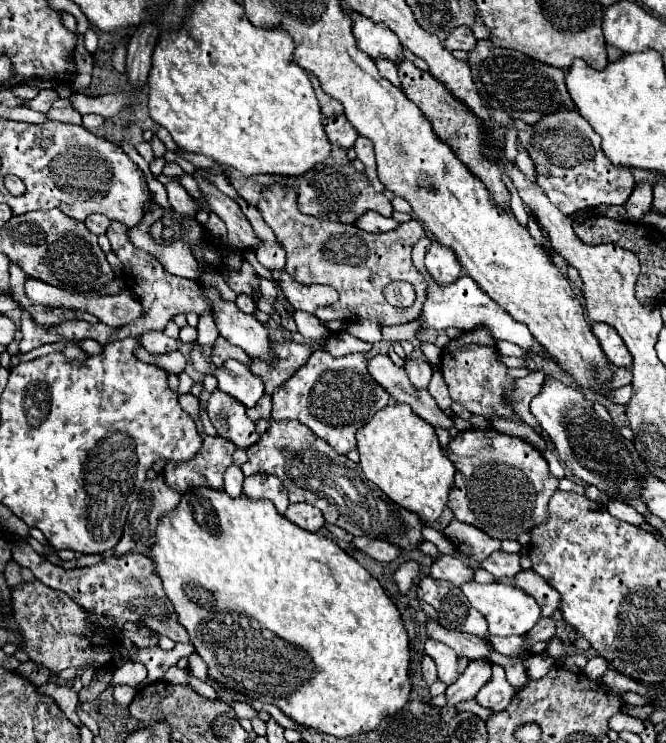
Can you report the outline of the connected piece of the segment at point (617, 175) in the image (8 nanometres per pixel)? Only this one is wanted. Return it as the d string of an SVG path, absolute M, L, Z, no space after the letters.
M556 109L534 125L522 125L518 129L518 141L534 161L536 183L564 215L598 205L624 205L636 185L632 171L612 165L602 153L598 133L572 109Z

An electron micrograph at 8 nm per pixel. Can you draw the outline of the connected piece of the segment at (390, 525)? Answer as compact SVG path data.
M258 419L254 425L260 441L246 449L248 461L242 465L244 475L276 475L284 483L290 503L306 501L318 507L326 523L336 525L354 537L364 535L382 539L402 549L416 549L416 545L422 543L420 531L424 523L418 519L418 515L394 505L394 501L390 501L374 483L362 477L358 463L352 463L346 455L340 455L330 445L326 445L326 441L314 437L306 425L298 421L276 419Z

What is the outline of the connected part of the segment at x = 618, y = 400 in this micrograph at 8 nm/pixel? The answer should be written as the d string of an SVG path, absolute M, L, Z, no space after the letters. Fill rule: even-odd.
M632 384L615 389L609 396L610 401L615 404L627 405L634 393Z

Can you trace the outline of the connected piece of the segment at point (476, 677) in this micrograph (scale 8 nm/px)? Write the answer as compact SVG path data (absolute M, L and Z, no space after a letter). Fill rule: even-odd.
M472 659L466 671L446 689L446 707L456 707L462 701L470 701L490 681L492 667L486 659Z

